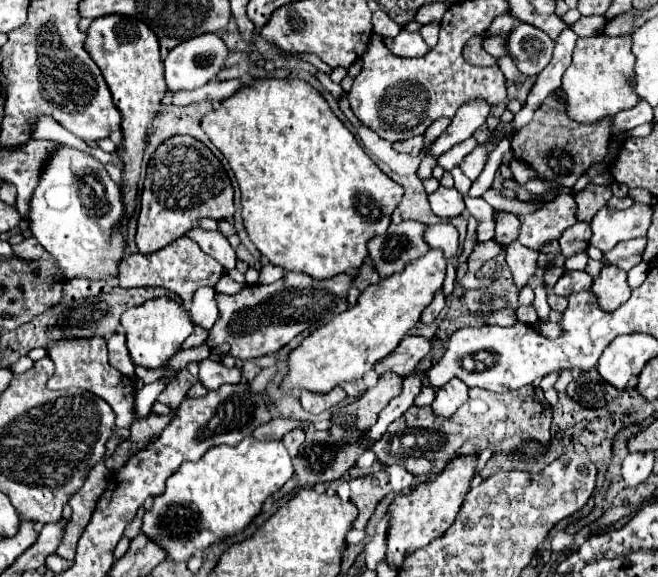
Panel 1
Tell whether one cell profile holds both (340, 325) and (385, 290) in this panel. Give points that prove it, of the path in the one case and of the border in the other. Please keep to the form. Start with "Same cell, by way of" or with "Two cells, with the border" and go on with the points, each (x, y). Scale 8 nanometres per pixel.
Same cell, by way of (373, 309)

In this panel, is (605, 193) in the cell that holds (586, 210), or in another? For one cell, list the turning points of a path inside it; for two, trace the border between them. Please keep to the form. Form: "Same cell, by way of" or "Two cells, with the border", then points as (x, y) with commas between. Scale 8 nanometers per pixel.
Same cell, by way of (598, 203)

